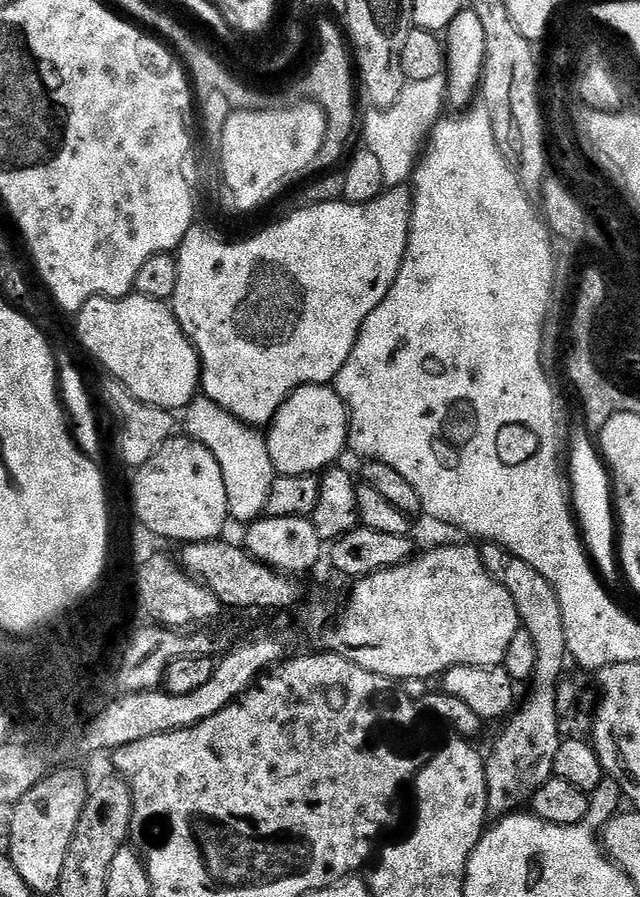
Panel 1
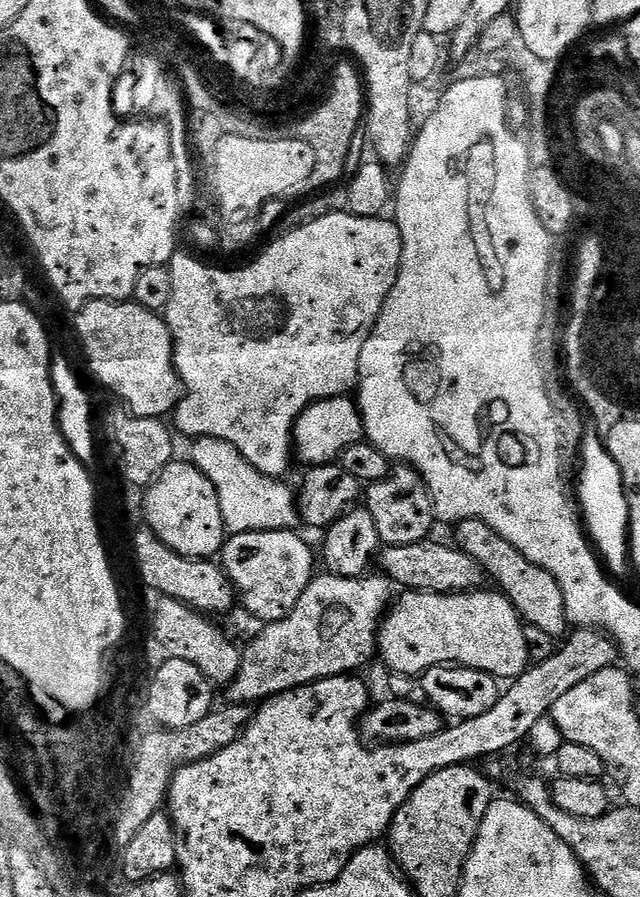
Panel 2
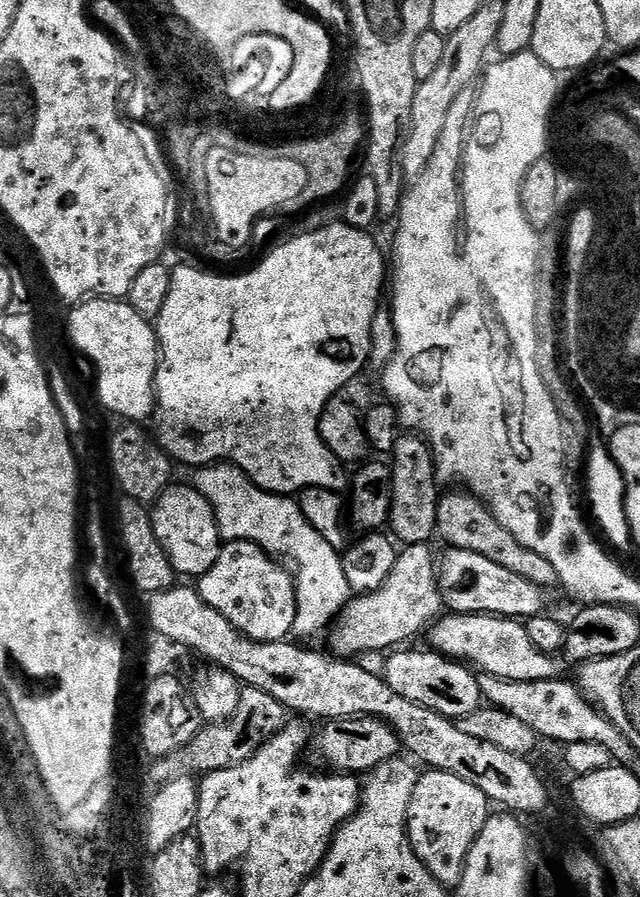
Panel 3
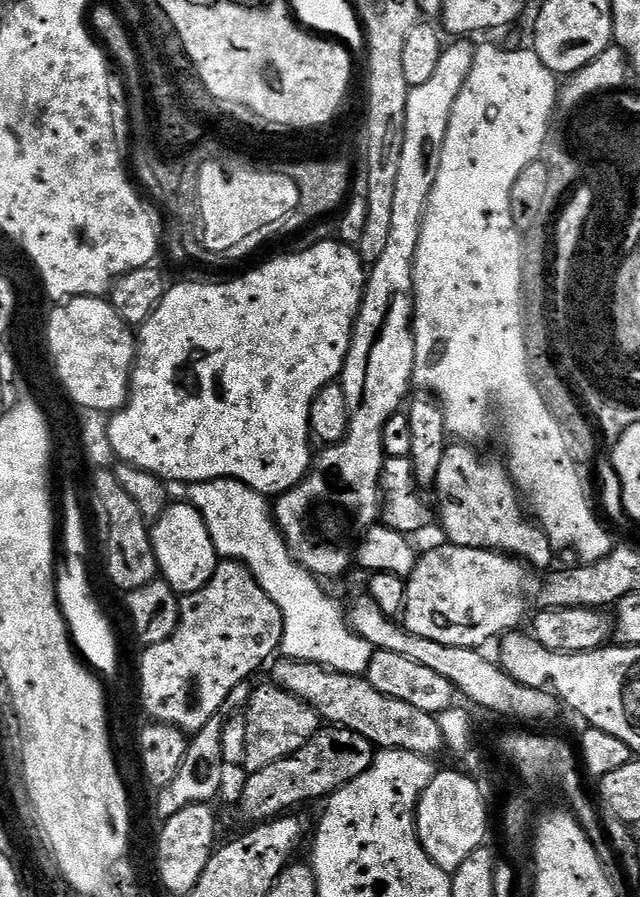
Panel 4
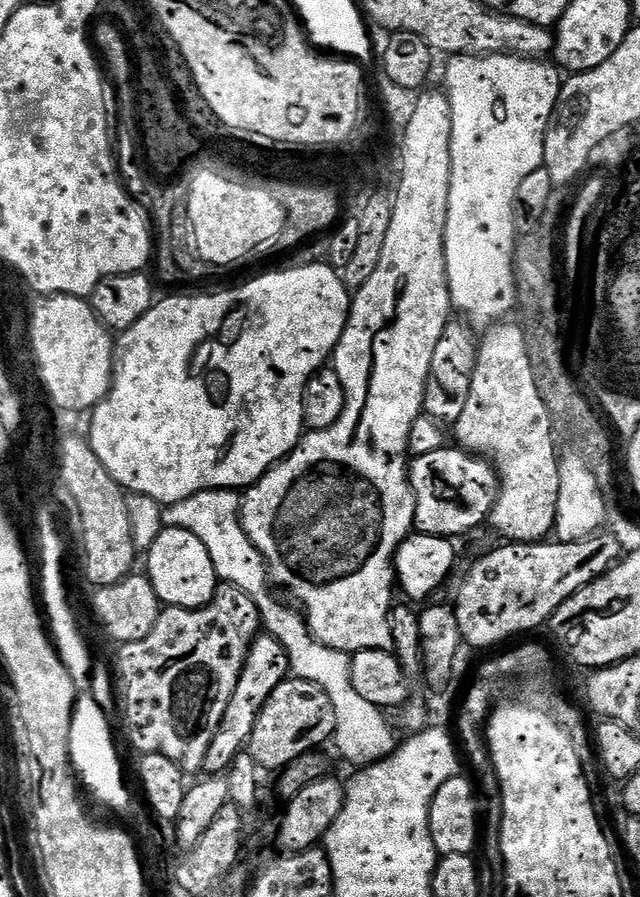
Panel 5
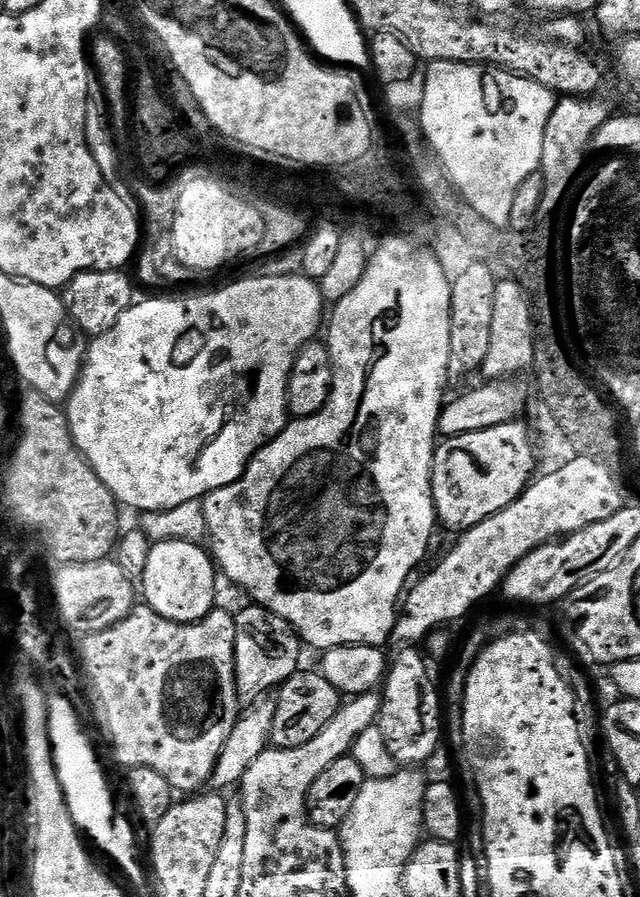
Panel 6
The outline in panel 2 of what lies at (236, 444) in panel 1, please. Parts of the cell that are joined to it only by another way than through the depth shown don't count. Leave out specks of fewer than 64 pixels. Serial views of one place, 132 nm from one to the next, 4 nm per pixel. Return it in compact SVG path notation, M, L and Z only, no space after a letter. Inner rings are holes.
M197 436L191 441L187 459L218 490L218 506L222 506L225 533L253 532L254 530L295 529L298 524L298 500L283 479L259 472L230 444L222 438Z

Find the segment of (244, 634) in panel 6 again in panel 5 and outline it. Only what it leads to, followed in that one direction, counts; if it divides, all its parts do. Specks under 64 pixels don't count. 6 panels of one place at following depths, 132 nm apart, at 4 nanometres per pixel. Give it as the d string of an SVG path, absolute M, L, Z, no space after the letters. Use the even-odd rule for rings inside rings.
M257 634L252 639L250 650L246 654L246 662L242 666L242 674L238 678L238 686L234 686L234 694L230 694L230 702L226 705L226 714L222 714L222 722L218 734L214 734L214 742L210 742L210 750L206 750L203 771L208 774L220 774L233 762L234 758L245 751L250 734L254 730L254 722L258 722L258 714L262 714L262 706L278 690L283 680L289 679L288 655L282 650L282 642L267 634Z

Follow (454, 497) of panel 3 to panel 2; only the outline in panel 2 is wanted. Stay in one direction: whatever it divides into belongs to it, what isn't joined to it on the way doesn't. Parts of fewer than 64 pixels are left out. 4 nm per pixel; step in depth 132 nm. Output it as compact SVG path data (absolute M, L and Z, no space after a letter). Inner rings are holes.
M462 520L455 525L454 532L456 532L455 547L470 554L470 558L474 558L478 566L482 566L485 577L491 583L493 580L497 584L493 585L511 602L524 624L538 626L538 630L546 630L546 634L550 634L553 638L563 637L569 631L562 586L558 586L554 574L542 570L542 566L534 566L534 562L530 562L526 554L518 554L518 550L514 550L514 546L510 546L510 542L506 542L506 538L498 534L498 530L490 530L486 522Z

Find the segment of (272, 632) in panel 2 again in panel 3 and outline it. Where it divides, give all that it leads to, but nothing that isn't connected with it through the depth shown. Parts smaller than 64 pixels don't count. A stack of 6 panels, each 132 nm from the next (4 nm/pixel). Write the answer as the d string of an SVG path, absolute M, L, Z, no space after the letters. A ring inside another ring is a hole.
M409 544L399 549L394 570L390 570L390 578L378 589L365 596L356 596L334 621L331 651L340 658L359 658L366 652L387 653L389 650L399 649L407 640L416 635L427 633L432 625L440 619L445 611L444 599L440 596L440 582L438 579L438 560L432 556L428 544Z

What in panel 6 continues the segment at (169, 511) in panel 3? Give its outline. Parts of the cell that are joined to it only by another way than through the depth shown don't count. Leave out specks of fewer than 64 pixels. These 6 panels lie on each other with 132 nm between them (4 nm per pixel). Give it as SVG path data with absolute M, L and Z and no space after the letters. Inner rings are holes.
M162 540L156 543L153 543L152 549L150 550L150 558L146 561L146 570L144 571L142 577L142 583L144 583L144 592L142 588L142 600L145 605L149 608L153 608L155 612L160 615L162 618L167 620L173 620L178 624L194 624L199 620L204 620L206 617L214 611L217 607L216 604L216 576L218 580L218 569L209 553L204 552L200 549L201 545L199 543L190 541L190 540Z

